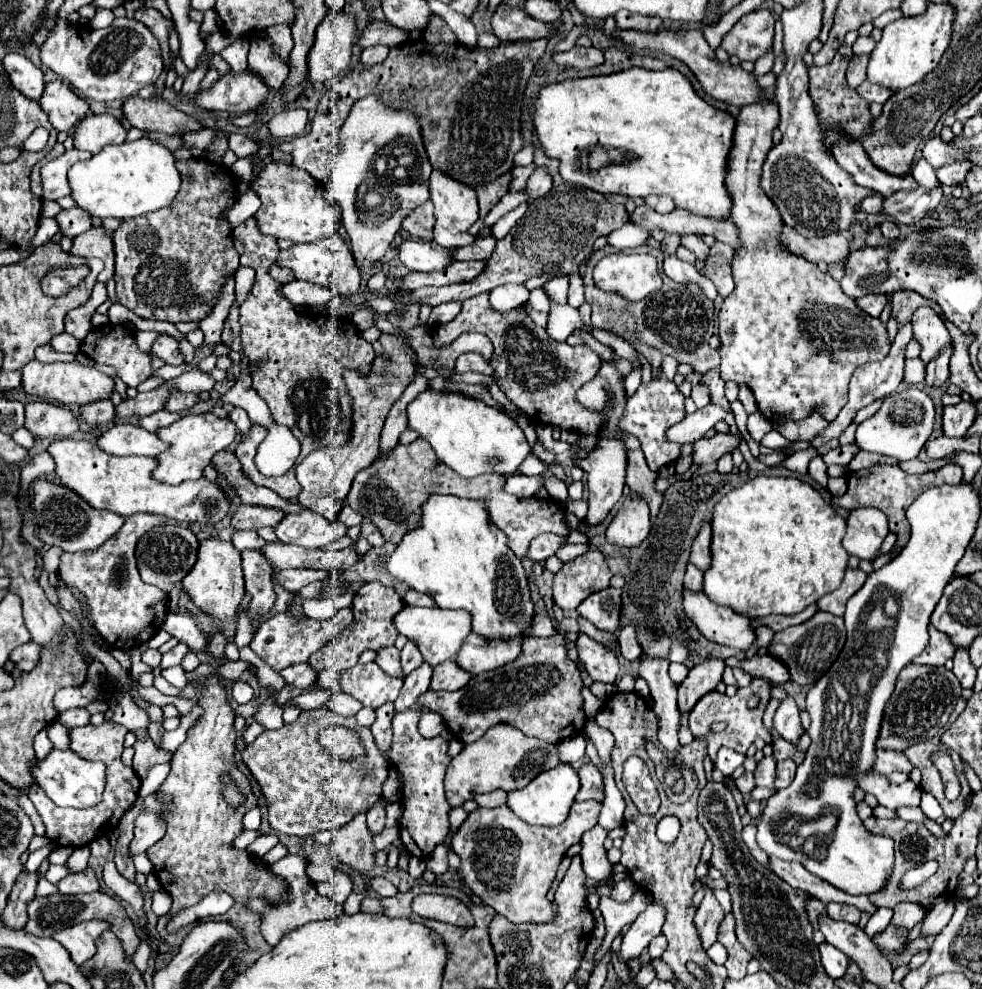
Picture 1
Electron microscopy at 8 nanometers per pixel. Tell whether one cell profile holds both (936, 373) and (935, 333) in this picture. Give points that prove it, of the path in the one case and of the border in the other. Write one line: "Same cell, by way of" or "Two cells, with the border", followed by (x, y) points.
Two cells, with the border (926, 365), (947, 344), (952, 344)

